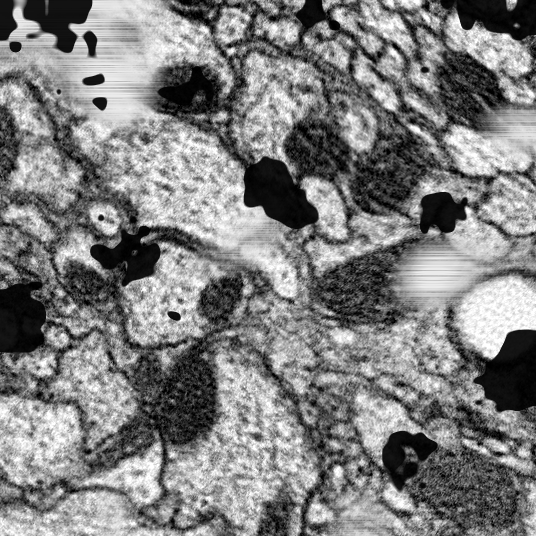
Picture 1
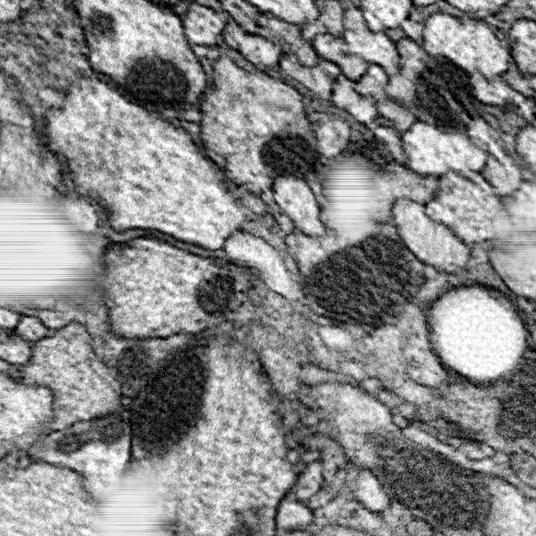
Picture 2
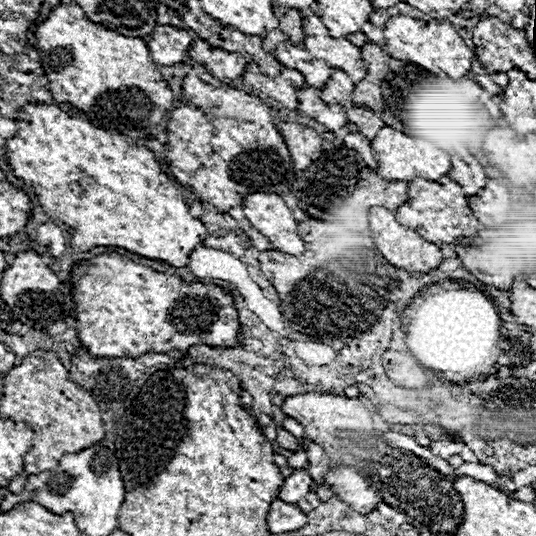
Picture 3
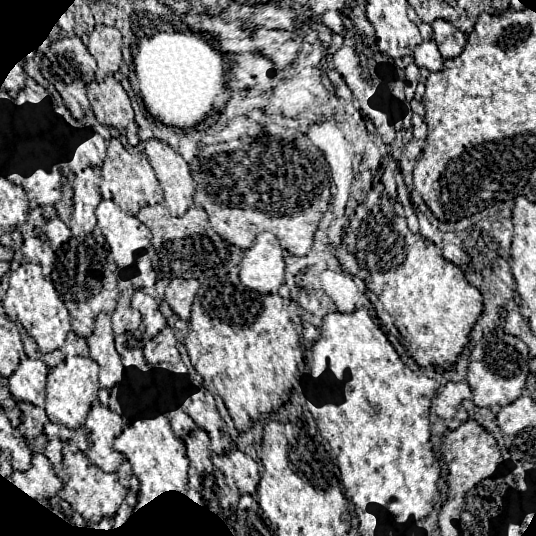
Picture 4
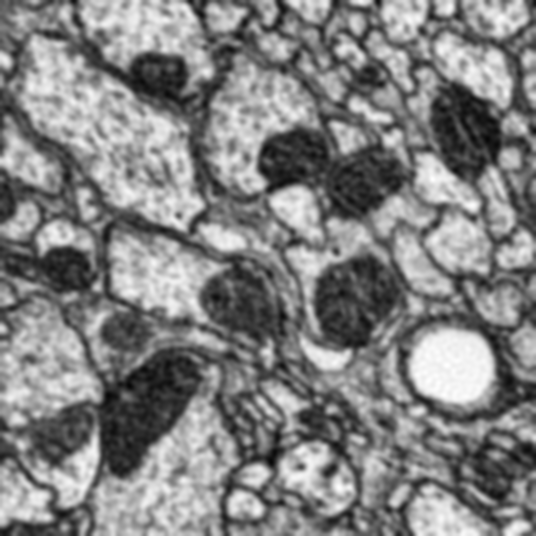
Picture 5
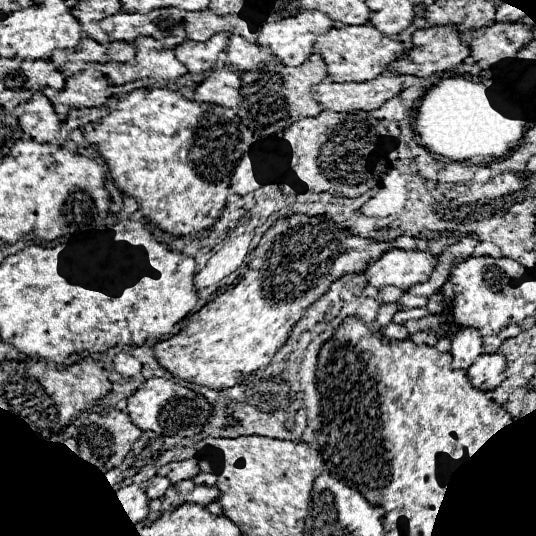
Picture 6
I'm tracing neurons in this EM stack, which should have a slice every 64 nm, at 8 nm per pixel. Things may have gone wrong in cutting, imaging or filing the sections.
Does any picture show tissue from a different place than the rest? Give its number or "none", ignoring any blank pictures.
none

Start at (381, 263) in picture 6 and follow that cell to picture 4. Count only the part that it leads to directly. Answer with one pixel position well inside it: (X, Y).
(369, 74)

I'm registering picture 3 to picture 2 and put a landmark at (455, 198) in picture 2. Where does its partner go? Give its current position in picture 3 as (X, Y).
(423, 200)

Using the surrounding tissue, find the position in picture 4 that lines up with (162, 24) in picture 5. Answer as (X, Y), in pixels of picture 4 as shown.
(287, 501)

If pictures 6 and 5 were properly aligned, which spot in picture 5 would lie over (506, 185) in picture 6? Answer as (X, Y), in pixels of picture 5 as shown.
(421, 435)

